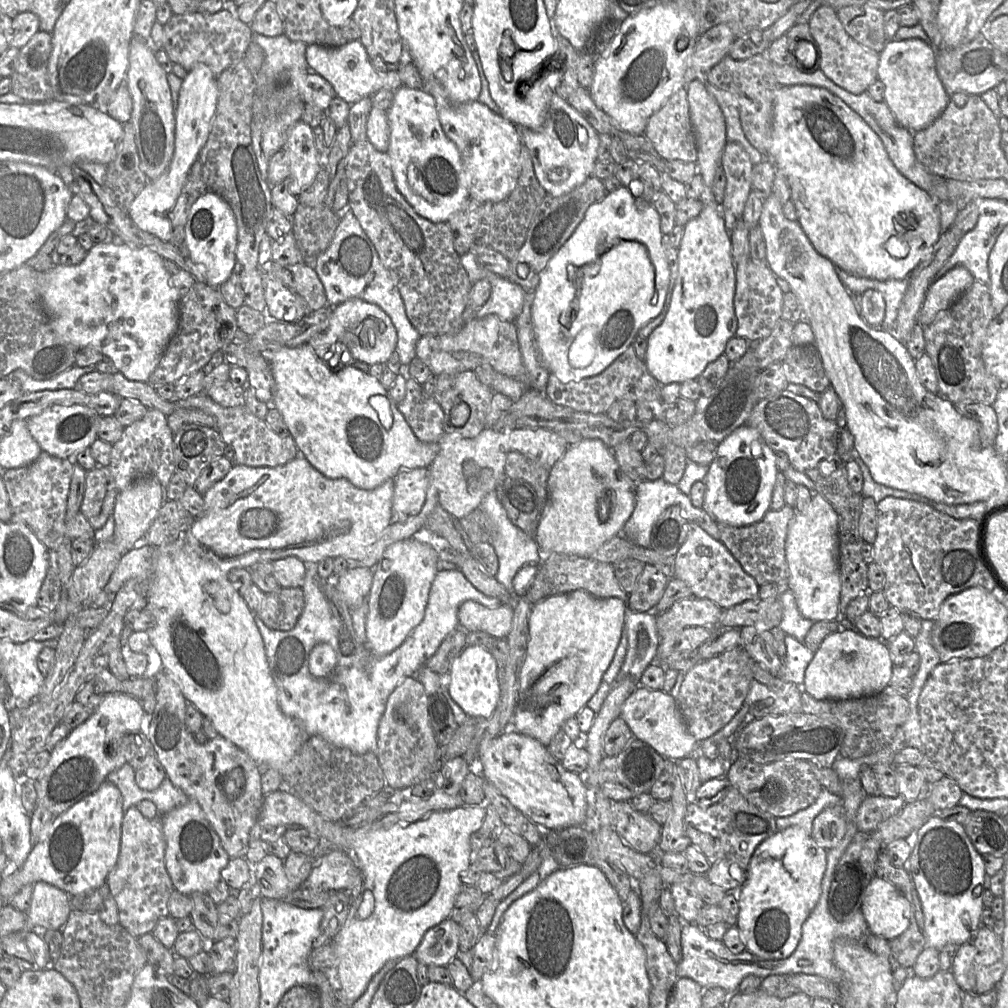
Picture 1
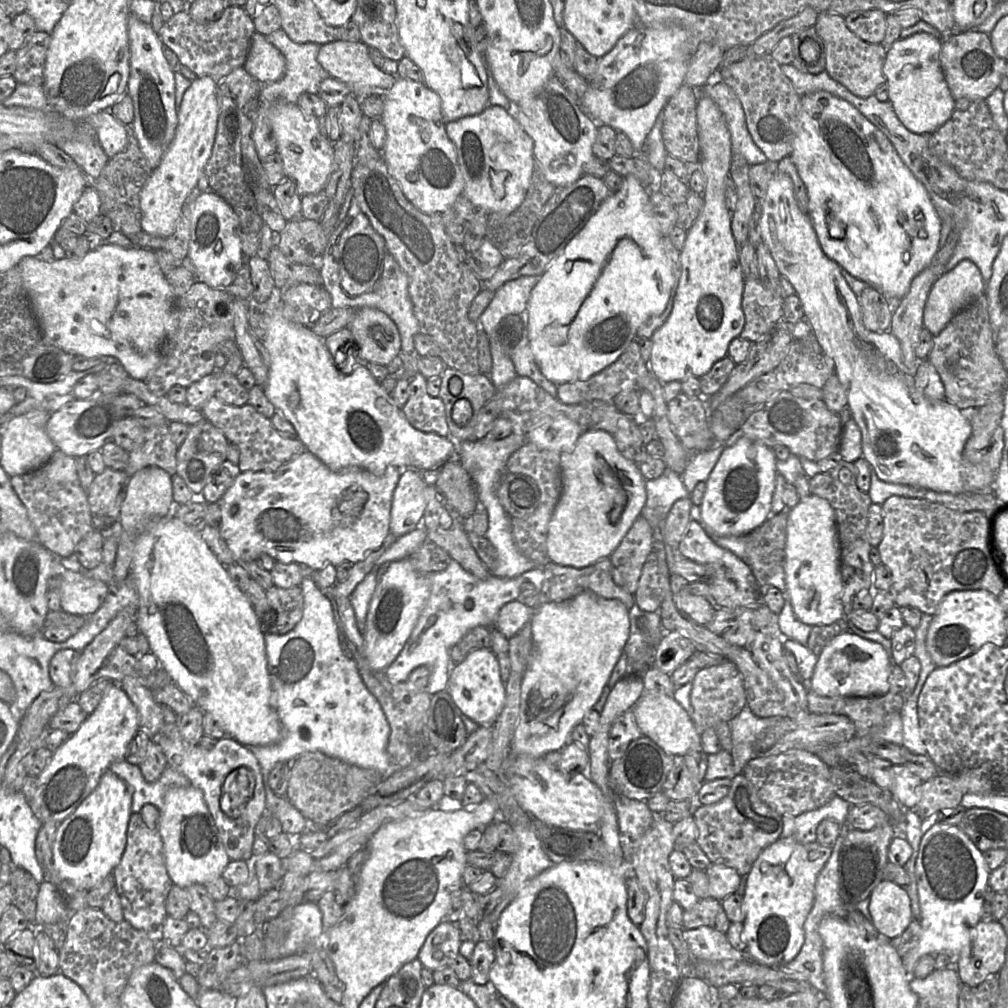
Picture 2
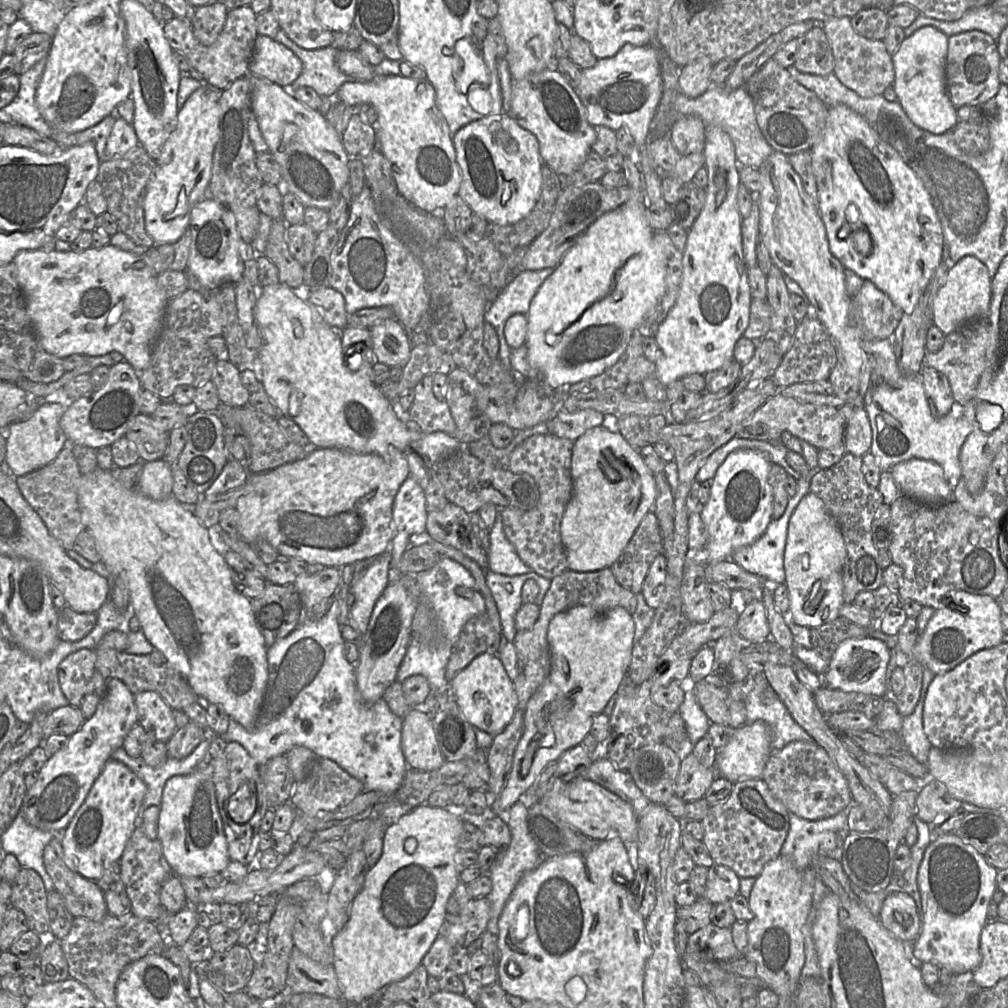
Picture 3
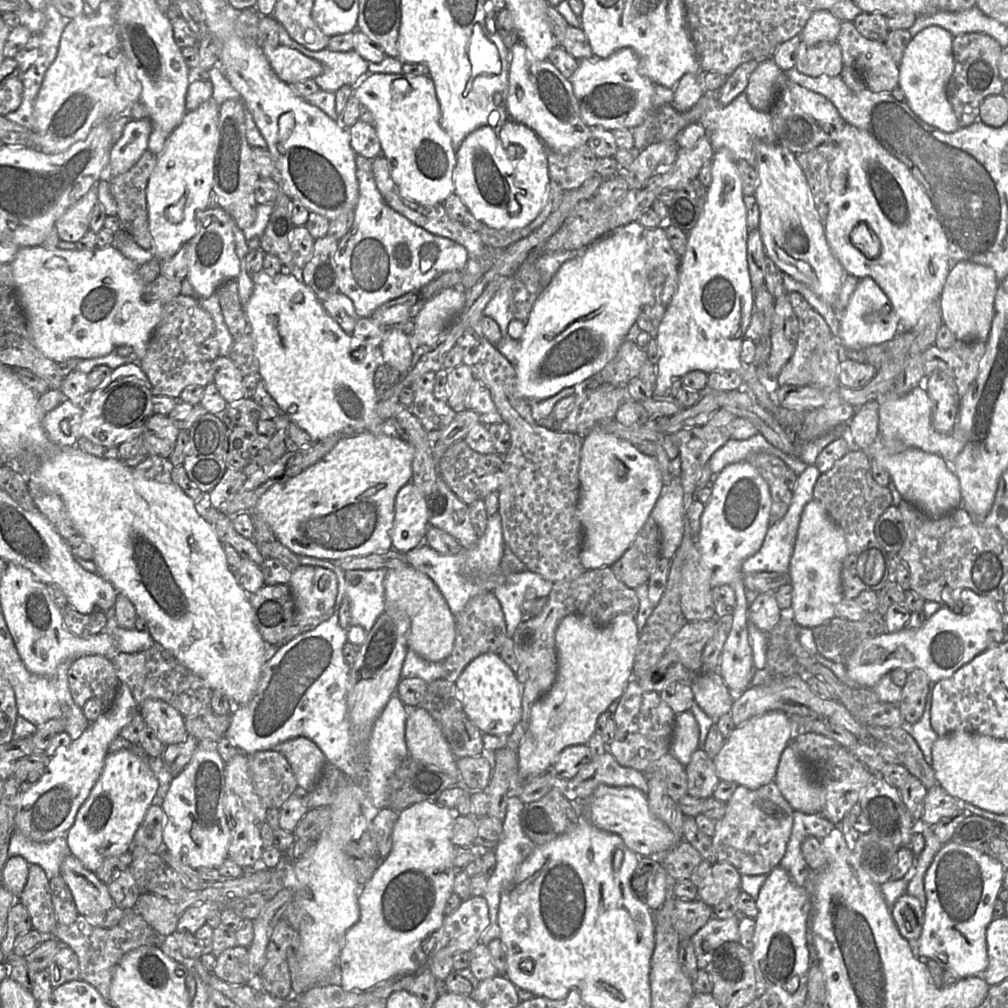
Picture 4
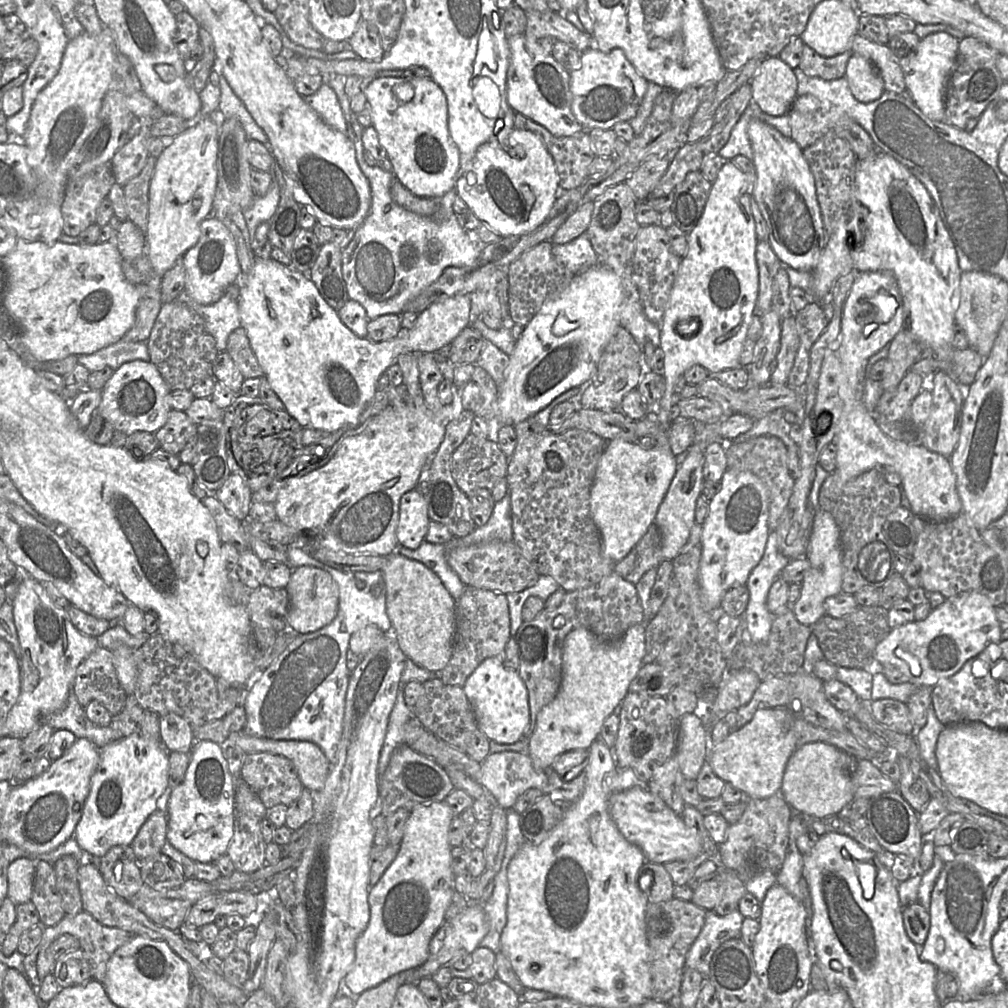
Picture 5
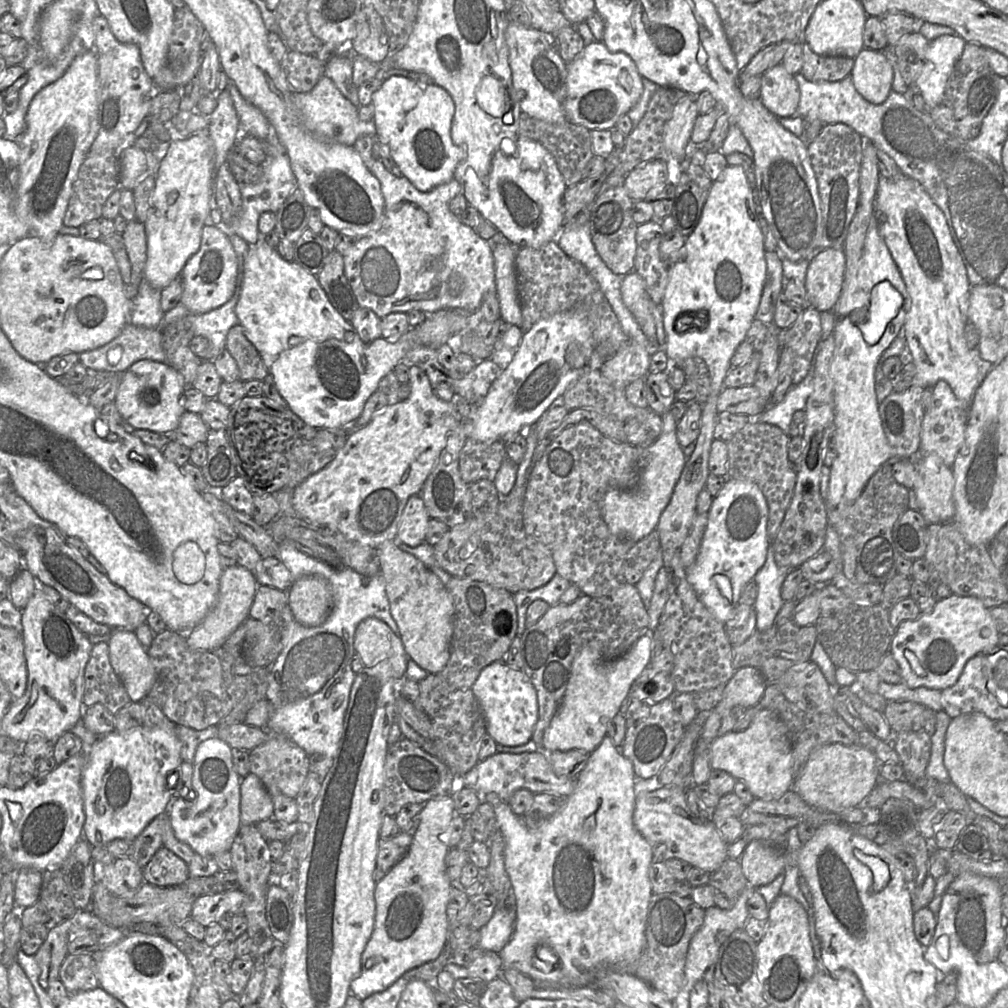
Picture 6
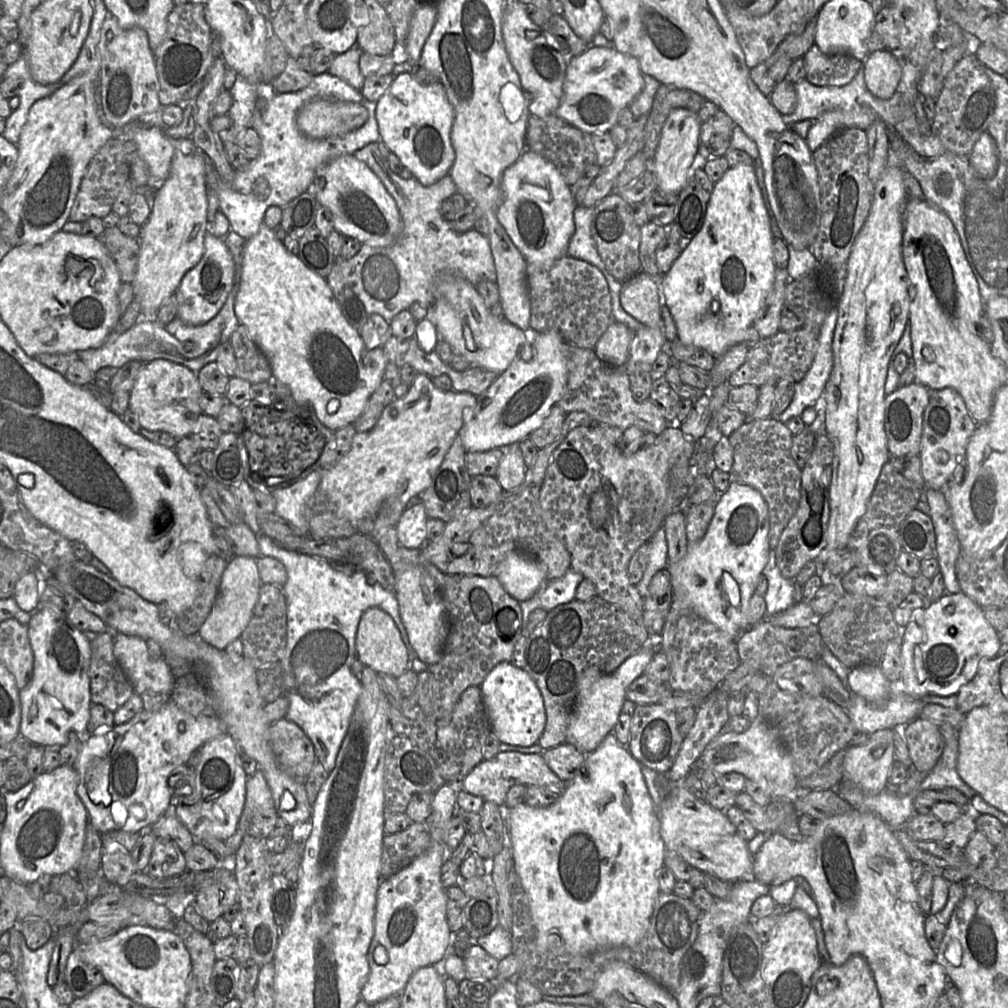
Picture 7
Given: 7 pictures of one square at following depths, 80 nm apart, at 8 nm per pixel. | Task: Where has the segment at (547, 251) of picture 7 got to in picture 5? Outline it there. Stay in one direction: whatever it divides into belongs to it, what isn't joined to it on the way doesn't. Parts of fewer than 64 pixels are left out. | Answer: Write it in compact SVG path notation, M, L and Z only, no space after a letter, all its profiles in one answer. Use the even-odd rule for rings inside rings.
M514 128L508 145L523 147L525 155L522 158L508 156L498 139L491 139L479 146L471 168L458 176L455 183L457 195L468 208L502 237L535 231L546 220L561 190L554 160L538 136Z

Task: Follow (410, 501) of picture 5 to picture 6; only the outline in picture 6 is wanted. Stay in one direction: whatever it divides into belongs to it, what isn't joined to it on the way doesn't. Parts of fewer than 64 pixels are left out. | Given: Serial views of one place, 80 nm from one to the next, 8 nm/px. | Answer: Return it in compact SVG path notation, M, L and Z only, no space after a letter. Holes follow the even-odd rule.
M412 495L403 509L395 539L410 547L425 542L430 517L419 495Z

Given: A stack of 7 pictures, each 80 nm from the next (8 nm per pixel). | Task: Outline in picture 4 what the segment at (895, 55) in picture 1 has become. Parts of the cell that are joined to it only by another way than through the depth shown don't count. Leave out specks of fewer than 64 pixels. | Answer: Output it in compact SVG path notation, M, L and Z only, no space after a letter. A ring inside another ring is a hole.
M926 27L912 37L899 63L898 87L905 94L905 102L922 121L946 133L959 128L959 119L947 96L947 85L954 69L953 38L942 27Z

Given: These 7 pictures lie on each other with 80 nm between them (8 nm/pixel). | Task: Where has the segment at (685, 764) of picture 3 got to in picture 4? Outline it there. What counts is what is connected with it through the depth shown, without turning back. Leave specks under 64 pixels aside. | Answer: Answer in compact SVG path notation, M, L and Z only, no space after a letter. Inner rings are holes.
M702 748L697 749L685 766L688 779L687 795L693 798L706 799L720 782L715 770L714 760L710 759Z

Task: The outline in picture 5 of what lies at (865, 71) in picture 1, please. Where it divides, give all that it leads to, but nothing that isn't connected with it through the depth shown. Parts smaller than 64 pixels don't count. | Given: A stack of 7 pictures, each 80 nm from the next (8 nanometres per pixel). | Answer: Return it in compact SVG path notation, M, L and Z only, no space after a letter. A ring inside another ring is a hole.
M856 34L850 52L869 59L878 69L887 92L900 95L906 90L905 74L887 45L878 44Z

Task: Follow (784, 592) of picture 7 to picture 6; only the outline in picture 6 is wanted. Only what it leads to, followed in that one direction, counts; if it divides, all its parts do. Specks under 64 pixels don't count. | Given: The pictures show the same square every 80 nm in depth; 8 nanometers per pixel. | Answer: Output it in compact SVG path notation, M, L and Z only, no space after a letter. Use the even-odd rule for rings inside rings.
M771 542L766 561L753 578L758 587L753 605L756 611L756 631L765 631L772 627L777 614L784 605L781 588L788 571L790 570L777 565Z

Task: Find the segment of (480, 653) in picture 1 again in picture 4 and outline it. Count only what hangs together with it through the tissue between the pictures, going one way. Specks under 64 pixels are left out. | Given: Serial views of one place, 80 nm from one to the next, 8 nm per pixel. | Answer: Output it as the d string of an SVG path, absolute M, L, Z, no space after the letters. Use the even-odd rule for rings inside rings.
M482 654L464 669L455 682L463 710L483 734L506 738L522 719L522 696L517 675L499 654Z

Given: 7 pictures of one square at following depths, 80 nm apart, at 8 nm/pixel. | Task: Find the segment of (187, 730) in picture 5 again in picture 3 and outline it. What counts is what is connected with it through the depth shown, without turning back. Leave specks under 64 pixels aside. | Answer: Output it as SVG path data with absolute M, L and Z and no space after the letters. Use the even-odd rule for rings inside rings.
M144 691L134 695L138 723L156 739L167 742L178 729L173 709L155 691Z

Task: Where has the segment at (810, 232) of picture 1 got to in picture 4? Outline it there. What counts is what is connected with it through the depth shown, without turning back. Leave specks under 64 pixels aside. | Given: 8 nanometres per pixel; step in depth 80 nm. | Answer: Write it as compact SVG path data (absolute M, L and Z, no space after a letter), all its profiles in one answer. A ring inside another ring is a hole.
M851 124L832 141L837 143L837 156L829 169L829 213L824 222L825 236L834 257L846 274L858 279L872 278L892 302L901 320L901 328L911 330L934 301L939 301L950 272L948 241L936 210L924 187L911 170L889 154L868 132ZM859 224L867 224L880 242L878 255L865 256L852 242L851 233Z

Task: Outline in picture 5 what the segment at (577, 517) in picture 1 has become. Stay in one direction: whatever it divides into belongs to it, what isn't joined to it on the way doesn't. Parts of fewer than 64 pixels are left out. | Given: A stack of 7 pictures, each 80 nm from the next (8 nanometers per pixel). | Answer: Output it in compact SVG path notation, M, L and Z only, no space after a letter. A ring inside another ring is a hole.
M622 439L606 443L591 488L590 513L598 527L605 557L618 563L655 523L658 508L676 474L678 464L670 451L641 448Z

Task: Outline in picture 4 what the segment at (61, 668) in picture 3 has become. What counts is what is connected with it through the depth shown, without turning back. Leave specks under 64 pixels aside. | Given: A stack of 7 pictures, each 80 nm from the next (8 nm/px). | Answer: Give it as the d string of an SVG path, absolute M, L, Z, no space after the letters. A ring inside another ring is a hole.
M79 657L71 662L67 676L69 690L76 705L82 708L88 700L96 698L105 710L112 706L120 681L109 657Z

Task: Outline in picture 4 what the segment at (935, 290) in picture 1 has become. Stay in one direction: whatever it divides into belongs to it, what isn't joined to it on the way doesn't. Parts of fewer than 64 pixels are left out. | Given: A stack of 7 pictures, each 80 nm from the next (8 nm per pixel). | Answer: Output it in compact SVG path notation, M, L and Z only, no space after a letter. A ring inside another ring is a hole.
M958 262L949 272L939 298L942 322L963 341L987 342L995 314L994 302L999 281L989 266Z

